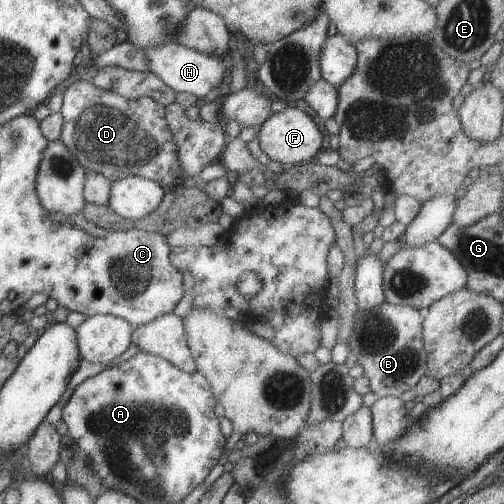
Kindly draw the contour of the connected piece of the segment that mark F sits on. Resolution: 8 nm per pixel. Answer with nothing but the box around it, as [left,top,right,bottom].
[257,105,321,165]

